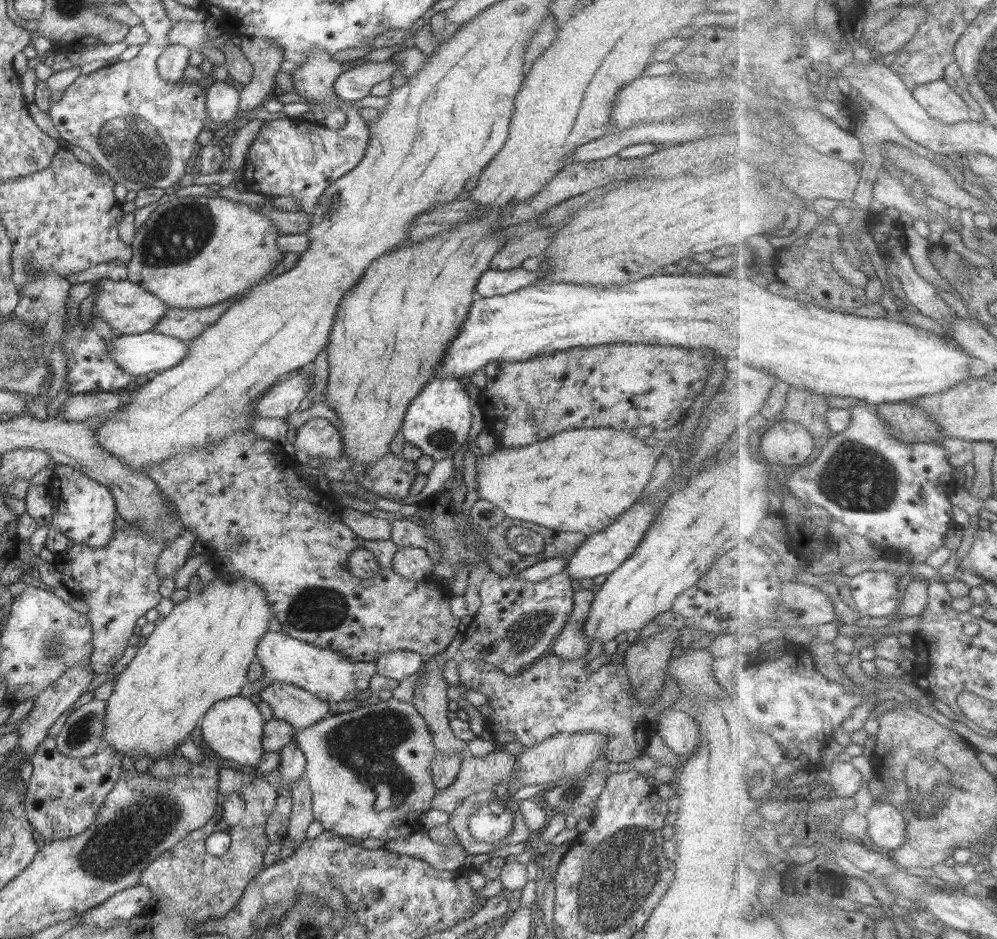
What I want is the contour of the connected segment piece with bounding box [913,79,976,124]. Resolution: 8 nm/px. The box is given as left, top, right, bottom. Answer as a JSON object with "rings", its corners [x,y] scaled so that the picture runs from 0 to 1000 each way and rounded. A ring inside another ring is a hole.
{"rings":[[[943,84],[921,91],[916,98],[918,103],[929,113],[932,121],[945,130],[961,132],[979,126],[962,96],[951,85]]]}

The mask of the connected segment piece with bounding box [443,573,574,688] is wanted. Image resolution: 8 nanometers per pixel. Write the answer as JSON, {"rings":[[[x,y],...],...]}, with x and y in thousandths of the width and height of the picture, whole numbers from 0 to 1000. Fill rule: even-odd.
{"rings":[[[492,610],[479,623],[478,629],[482,637],[482,646],[466,671],[466,681],[463,687],[450,702],[444,716],[444,721],[449,728],[459,733],[461,731],[459,708],[465,703],[486,703],[489,707],[495,707],[514,720],[524,717],[528,710],[550,695],[552,686],[566,669],[575,649],[576,628],[573,616],[568,616],[568,613],[564,613],[564,616],[552,613],[543,620],[527,620],[517,612],[504,614]]]}

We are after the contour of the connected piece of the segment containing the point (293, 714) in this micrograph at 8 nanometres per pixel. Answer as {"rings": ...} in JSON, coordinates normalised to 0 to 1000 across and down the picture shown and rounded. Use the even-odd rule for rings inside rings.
{"rings":[[[275,725],[259,738],[273,754],[275,766],[288,769],[298,777],[331,763],[329,748],[294,728]]]}

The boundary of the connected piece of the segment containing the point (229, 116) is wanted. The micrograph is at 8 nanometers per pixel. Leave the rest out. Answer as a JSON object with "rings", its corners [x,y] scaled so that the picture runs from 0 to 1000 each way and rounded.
{"rings":[[[226,86],[210,87],[207,91],[206,115],[214,131],[239,127],[241,117],[240,94]]]}

